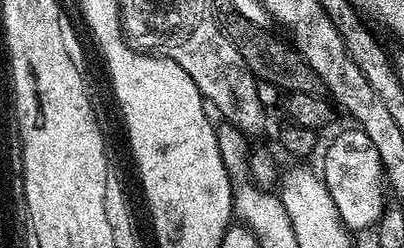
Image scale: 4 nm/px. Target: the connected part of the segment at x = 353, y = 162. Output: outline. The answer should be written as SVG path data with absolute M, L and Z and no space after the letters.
M350 126L347 132L340 133L327 146L320 177L326 184L336 209L339 210L339 216L348 229L373 229L378 224L388 204L387 193L384 191L384 173L380 154L376 154L372 138L368 138L368 134L364 134L361 128Z

